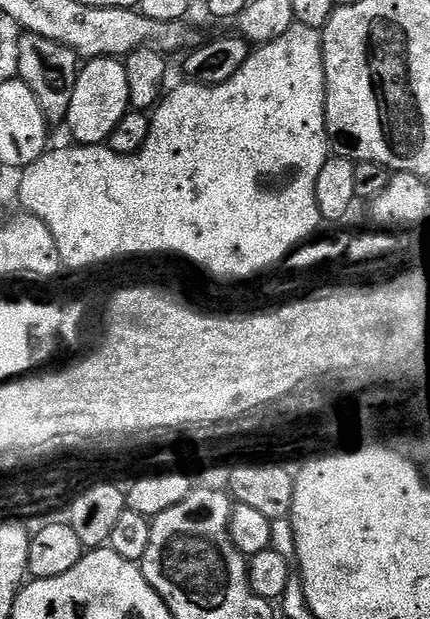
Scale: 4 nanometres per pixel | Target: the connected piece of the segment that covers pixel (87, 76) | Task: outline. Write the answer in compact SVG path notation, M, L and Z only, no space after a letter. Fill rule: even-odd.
M121 58L91 59L81 64L76 85L72 89L72 105L68 105L65 126L78 145L102 145L116 129L120 117L131 110L126 84L126 65Z

